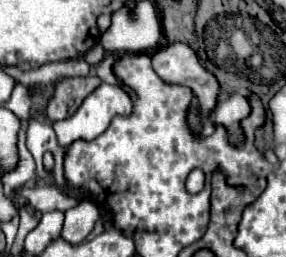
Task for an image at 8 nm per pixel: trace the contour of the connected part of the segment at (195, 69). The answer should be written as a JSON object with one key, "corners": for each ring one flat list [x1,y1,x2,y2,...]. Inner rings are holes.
{"corners":[[170,43,156,51,152,55,152,67,164,81,188,85,200,99,202,115,208,117,216,105,218,81,200,65,198,55,186,43]]}

